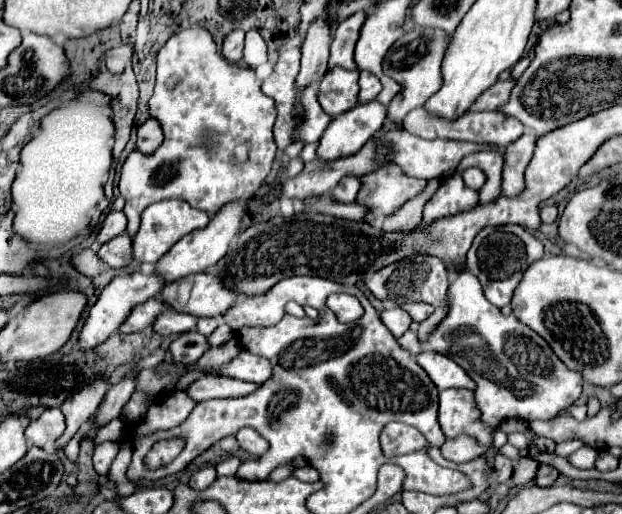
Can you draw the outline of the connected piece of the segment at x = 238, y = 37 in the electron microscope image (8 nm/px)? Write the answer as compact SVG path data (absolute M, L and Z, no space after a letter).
M242 30L230 32L222 44L222 56L228 62L240 62L242 60L242 48L244 48L244 32Z

